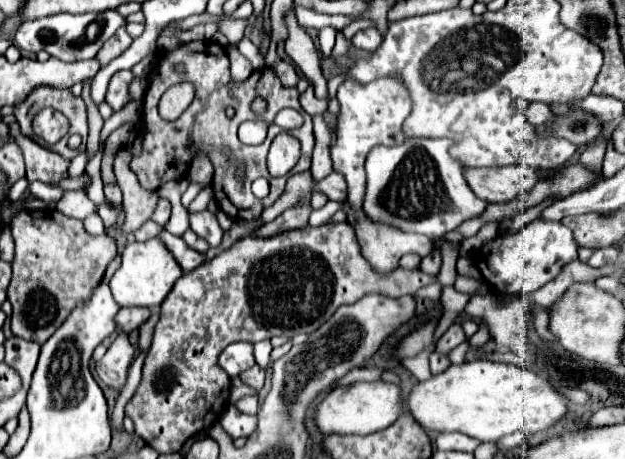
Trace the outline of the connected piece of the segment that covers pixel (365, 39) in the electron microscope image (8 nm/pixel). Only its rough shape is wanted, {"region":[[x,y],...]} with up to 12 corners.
{"region":[[377,29],[359,31],[351,39],[361,51],[379,49],[383,37]]}

